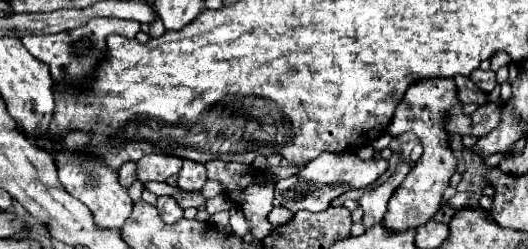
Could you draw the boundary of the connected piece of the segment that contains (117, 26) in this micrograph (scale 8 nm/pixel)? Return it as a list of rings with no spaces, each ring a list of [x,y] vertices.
[[[93,18],[89,24],[83,24],[71,32],[61,32],[55,36],[23,36],[23,46],[41,62],[45,62],[51,70],[55,82],[69,80],[69,82],[89,82],[95,66],[105,58],[105,38],[109,34],[121,34],[125,38],[135,38],[141,30],[141,24],[135,20],[119,20],[119,18]]]

